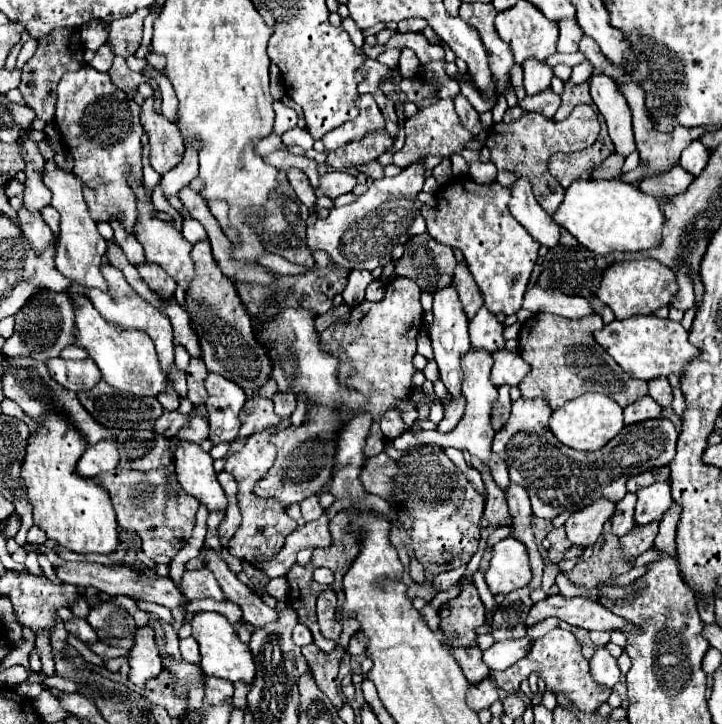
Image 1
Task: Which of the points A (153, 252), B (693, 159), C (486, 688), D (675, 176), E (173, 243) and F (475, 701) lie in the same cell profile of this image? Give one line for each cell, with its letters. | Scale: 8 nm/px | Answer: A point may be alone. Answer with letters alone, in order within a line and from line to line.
A E
B
C F
D

